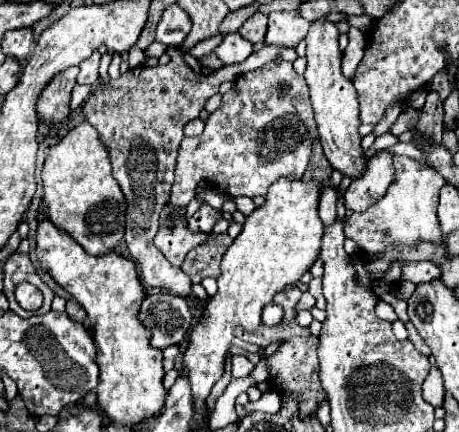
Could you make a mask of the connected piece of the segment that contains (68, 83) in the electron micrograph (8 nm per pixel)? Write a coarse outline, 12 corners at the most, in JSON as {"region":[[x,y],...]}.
{"region":[[69,67],[43,89],[39,119],[51,129],[71,115],[69,101],[77,67]]}

